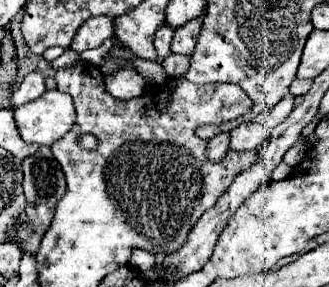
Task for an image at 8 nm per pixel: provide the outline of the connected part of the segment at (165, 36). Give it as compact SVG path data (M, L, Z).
M163 24L163 26L157 30L157 34L155 34L155 48L159 50L159 58L161 58L161 60L171 52L169 46L171 46L173 34L175 34L175 30L173 30L169 24Z

